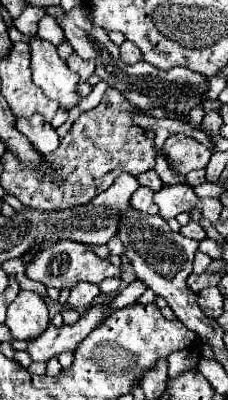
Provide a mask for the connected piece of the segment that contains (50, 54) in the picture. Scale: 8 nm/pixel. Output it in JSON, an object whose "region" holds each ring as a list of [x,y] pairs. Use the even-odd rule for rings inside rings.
{"region":[[[37,36],[29,40],[29,48],[33,82],[45,92],[47,98],[57,100],[67,110],[77,106],[81,102],[81,98],[75,94],[79,76],[67,68],[65,60],[59,58],[57,48]]]}

